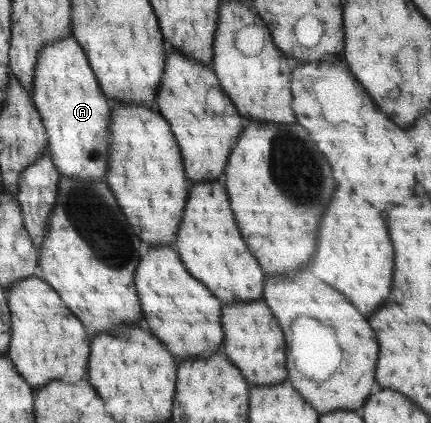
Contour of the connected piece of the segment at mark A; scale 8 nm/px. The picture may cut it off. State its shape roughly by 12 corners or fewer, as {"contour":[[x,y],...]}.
{"contour":[[73,37],[38,51],[31,99],[59,175],[108,172],[110,104]]}

